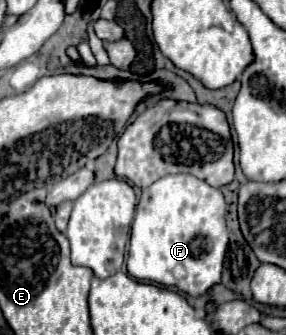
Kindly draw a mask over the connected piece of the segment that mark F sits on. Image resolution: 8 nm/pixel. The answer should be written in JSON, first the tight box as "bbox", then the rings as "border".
{"bbox":[128,175,228,297],"border":[[[166,175],[154,181],[148,189],[142,191],[136,217],[132,223],[132,237],[128,249],[128,275],[136,281],[160,285],[160,287],[174,287],[176,291],[188,293],[192,297],[204,295],[212,285],[220,283],[222,265],[228,251],[228,229],[226,229],[226,201],[220,189],[210,187],[202,179],[194,175]]]}

